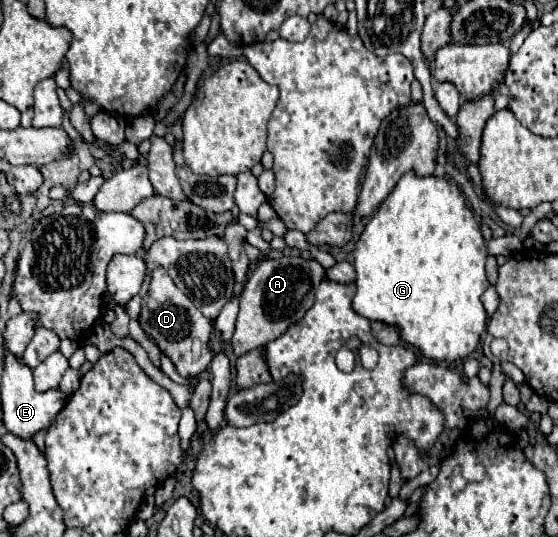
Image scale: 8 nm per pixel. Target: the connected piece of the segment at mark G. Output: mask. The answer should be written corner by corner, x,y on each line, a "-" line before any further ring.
406,173
394,191
380,203
356,241
354,267
358,277
352,309
370,321
396,327
402,341
414,345
424,357
436,363
466,359
476,351
480,335
486,329
486,311
480,303
480,295
490,285
484,271
486,257
480,225
458,189
444,177
418,177
416,173

